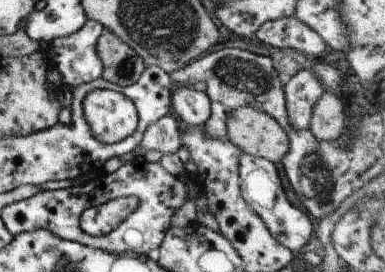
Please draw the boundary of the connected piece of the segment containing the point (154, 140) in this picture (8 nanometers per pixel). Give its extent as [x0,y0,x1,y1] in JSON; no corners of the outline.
[141,113,182,155]

